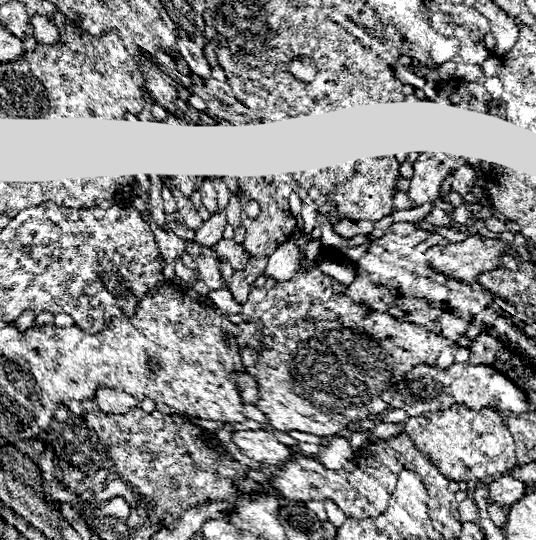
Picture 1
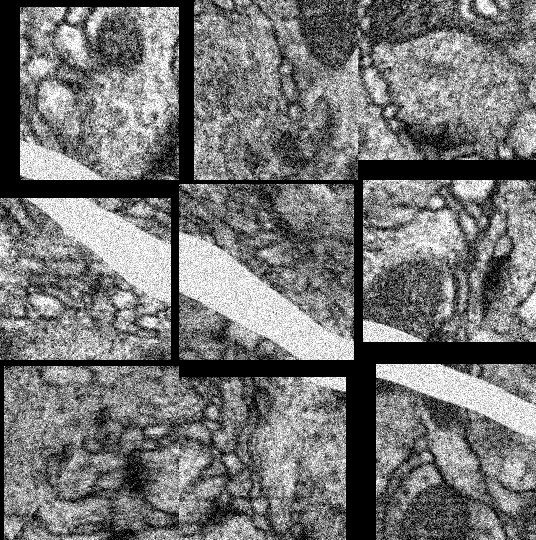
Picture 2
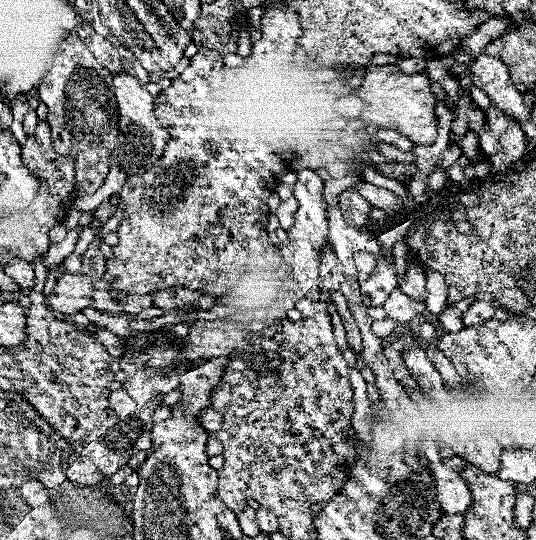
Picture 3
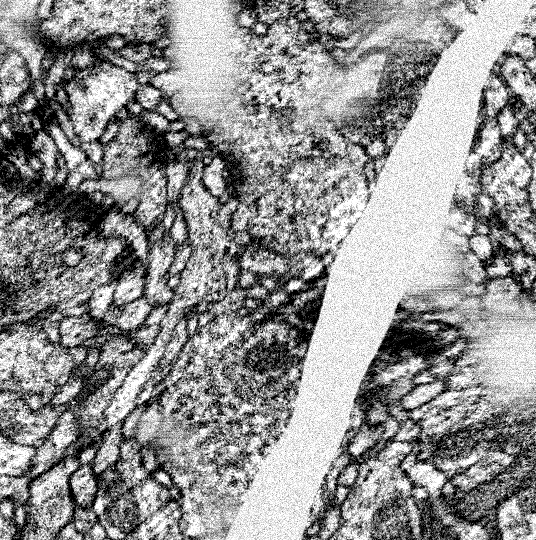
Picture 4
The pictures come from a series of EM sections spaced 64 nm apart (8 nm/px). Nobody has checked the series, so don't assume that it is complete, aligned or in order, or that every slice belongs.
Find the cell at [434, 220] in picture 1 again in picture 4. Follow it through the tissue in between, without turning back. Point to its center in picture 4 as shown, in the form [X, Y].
[167, 82]

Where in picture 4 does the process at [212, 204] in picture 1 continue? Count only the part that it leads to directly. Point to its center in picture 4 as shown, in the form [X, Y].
[131, 316]

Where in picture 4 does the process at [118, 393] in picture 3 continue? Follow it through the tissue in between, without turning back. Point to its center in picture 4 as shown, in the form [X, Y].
[416, 399]

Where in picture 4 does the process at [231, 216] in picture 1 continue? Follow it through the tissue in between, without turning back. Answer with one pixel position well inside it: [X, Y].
[180, 258]

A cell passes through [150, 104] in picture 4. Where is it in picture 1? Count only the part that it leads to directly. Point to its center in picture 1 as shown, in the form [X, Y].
[462, 181]

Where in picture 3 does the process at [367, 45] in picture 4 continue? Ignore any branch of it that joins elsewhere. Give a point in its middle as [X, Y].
[105, 52]

